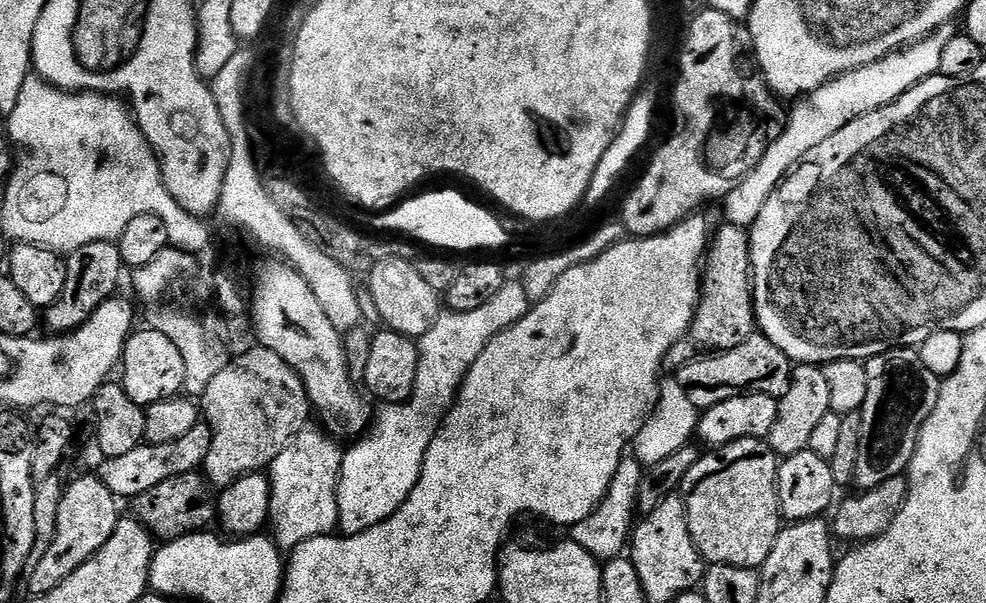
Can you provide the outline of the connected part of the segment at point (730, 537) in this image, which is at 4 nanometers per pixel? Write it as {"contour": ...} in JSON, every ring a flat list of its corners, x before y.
{"contour":[[754,436,735,440,707,454,709,456,699,457,682,483,690,538,694,538,694,546,709,565,725,564,758,570,766,558,770,558,770,550,774,550,774,542,782,527,780,499,776,493,778,457,768,443]]}

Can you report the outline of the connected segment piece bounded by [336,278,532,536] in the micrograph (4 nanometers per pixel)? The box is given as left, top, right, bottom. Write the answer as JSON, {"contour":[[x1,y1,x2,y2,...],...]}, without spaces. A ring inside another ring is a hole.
{"contour":[[512,278,505,279,502,290,478,306,478,310,466,310,465,312,454,312,451,310,441,311,440,316,426,330,426,334,419,337,418,347,420,357,418,358,418,374,416,385,412,391,412,397,403,404,384,404,381,412,374,416,374,423,369,431,363,433,355,441,352,449,345,451,341,458,341,474,337,482,337,502,339,531,345,536,357,536,382,522,386,522,394,513,410,498,418,478,422,474,422,466,426,458,426,450,432,445,432,439,436,437,437,430,452,406,456,394,464,383,464,375,470,370,470,366,482,354,482,350,490,343,498,333,514,326,527,314,531,308,532,301,526,294,523,281,514,281]]}

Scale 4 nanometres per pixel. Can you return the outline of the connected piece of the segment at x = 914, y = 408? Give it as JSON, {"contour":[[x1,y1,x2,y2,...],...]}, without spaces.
{"contour":[[892,348,871,356,864,369,868,389,866,402,858,413,860,437,854,481,855,487,860,490,877,488,882,482,907,473,922,426,938,402,942,383,941,377,926,370,916,348]]}

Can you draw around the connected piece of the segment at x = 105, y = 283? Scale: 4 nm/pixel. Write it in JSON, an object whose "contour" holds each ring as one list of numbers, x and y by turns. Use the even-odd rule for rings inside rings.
{"contour":[[110,240,90,242,90,246,82,246,78,250,67,253,68,278,62,294,43,313,42,320,52,327,56,334,67,334,76,331,107,300,117,295,116,287,120,284,120,275,126,272,124,259,120,253,119,243]]}

